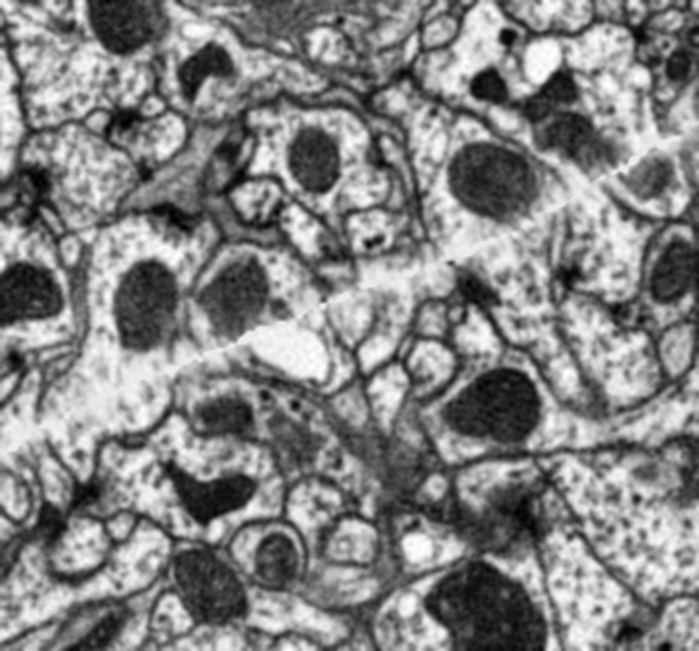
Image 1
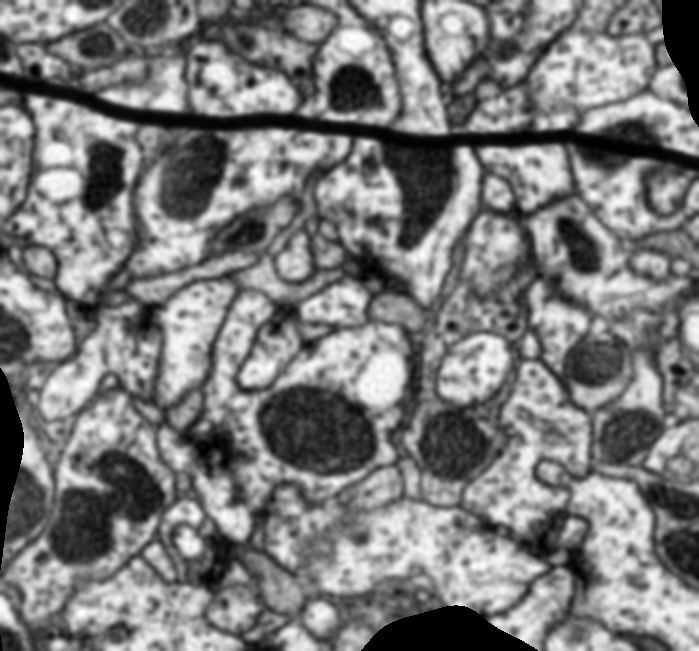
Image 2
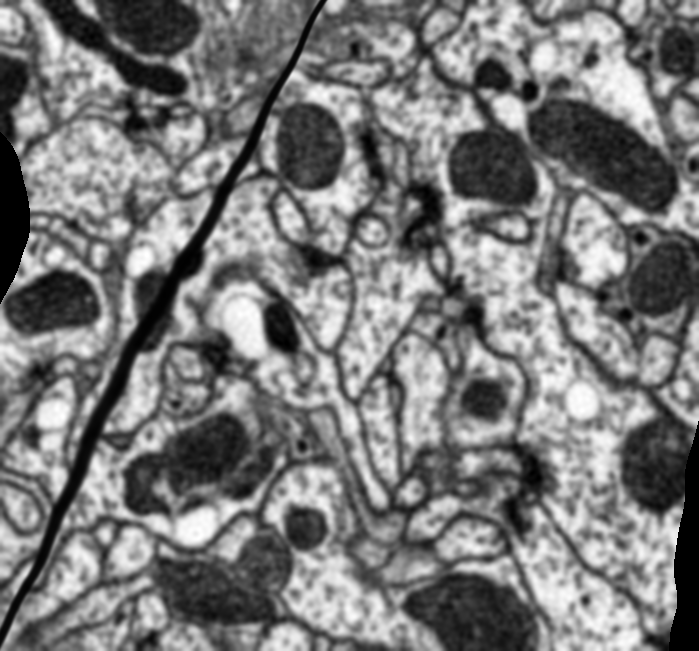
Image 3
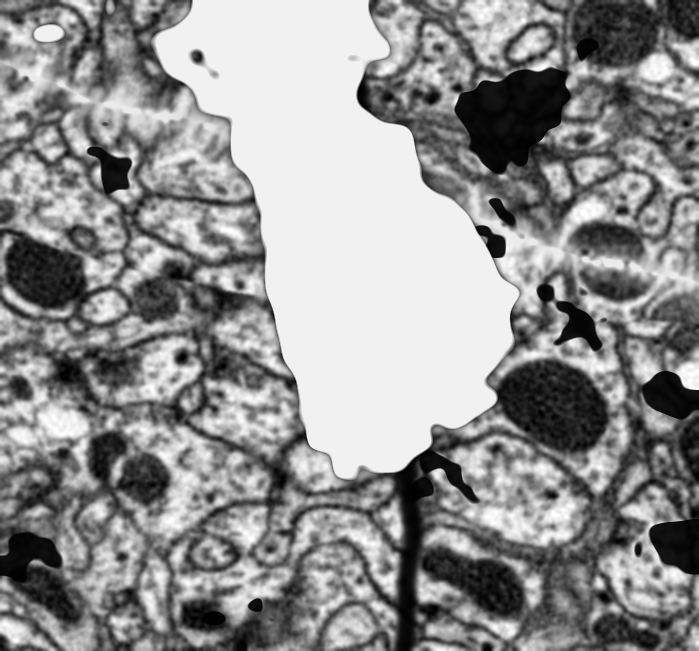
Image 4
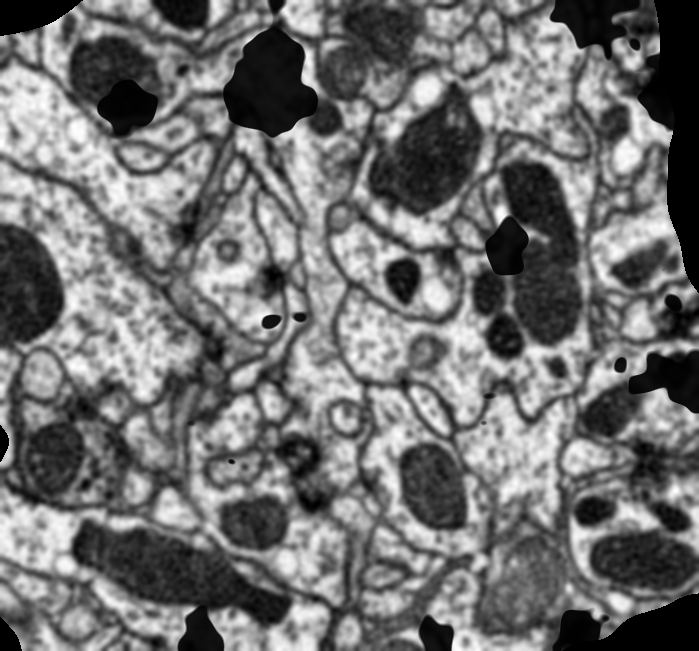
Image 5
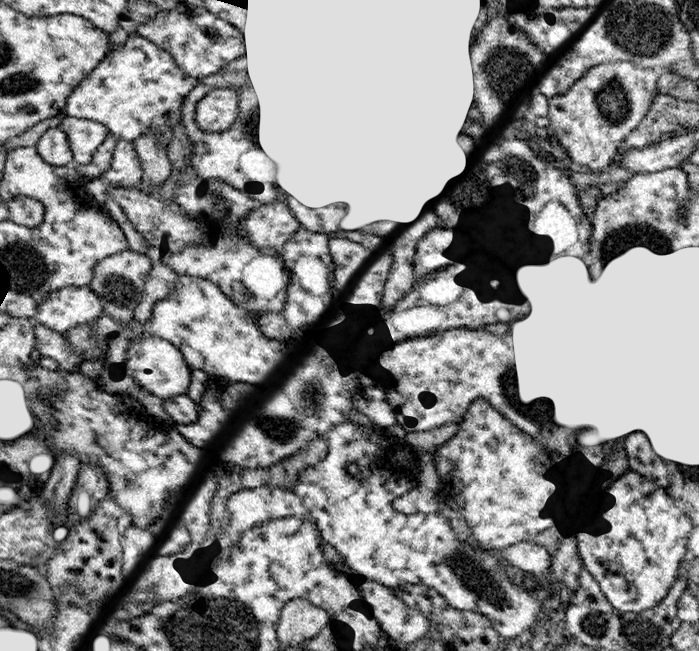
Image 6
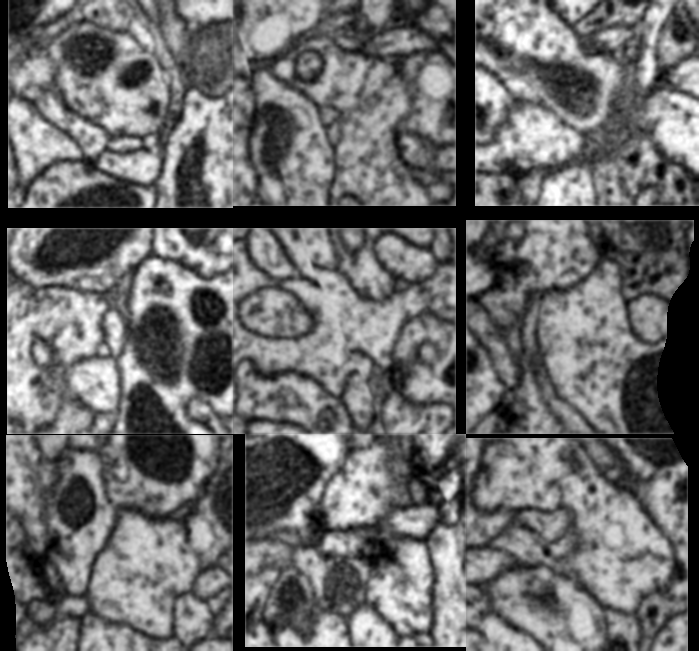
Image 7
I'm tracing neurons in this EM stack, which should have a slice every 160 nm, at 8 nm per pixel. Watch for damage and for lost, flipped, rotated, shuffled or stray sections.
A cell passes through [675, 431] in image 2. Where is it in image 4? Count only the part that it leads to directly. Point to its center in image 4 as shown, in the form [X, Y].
[49, 141]

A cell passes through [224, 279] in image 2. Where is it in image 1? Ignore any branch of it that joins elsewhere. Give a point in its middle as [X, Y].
[325, 155]

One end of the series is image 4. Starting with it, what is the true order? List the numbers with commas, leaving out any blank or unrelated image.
4, 6, 7, 5, 3, 1, 2

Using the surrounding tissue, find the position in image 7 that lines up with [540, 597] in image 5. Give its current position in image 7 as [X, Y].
[207, 32]

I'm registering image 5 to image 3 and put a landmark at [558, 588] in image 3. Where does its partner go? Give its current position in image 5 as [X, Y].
[68, 137]

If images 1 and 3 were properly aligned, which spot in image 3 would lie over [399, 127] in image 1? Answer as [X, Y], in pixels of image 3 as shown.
[401, 121]

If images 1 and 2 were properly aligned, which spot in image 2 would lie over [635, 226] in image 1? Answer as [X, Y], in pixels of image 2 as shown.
[208, 87]

